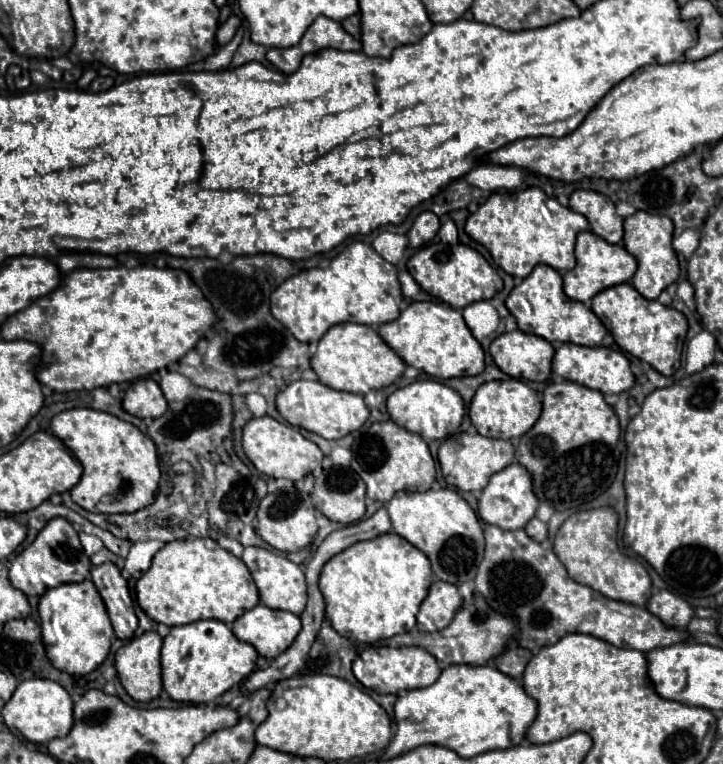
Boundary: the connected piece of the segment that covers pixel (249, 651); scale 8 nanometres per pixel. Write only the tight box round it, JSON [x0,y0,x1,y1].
[161,619,257,703]

